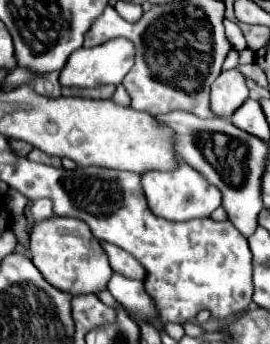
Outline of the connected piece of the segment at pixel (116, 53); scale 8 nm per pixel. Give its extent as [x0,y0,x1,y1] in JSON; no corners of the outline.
[60,37,134,87]

